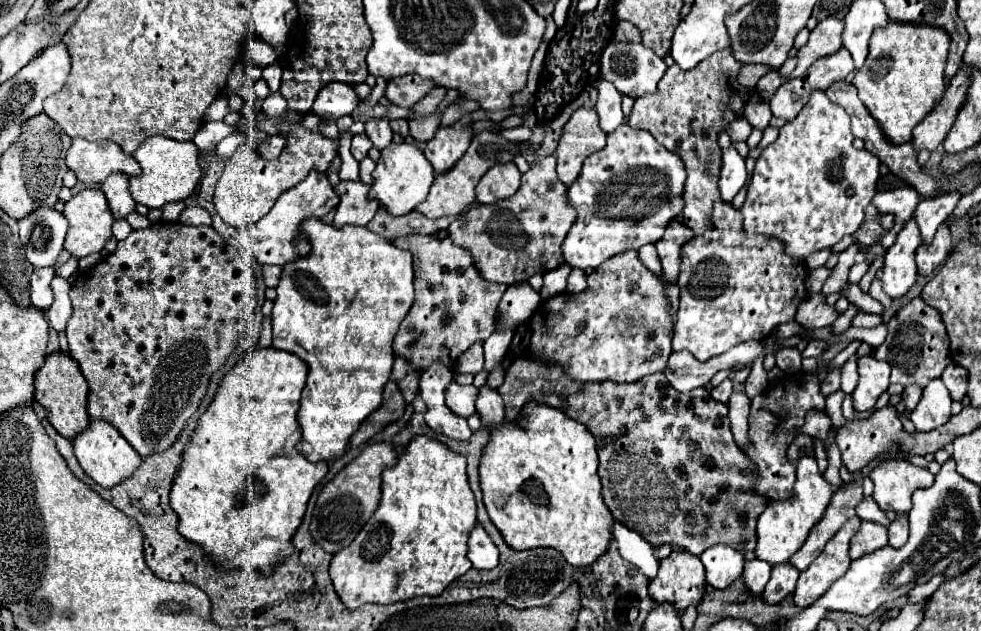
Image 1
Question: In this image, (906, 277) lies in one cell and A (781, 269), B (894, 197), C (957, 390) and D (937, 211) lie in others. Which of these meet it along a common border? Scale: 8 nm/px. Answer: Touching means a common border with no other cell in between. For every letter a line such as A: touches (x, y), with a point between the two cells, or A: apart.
A: apart
B: touches (898, 233)
C: apart
D: touches (918, 228)

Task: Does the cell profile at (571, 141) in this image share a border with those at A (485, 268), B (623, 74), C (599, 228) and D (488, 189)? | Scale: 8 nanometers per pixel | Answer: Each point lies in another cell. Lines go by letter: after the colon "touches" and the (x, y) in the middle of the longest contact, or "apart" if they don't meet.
A: touches (557, 174)
B: apart
C: touches (587, 158)
D: apart

